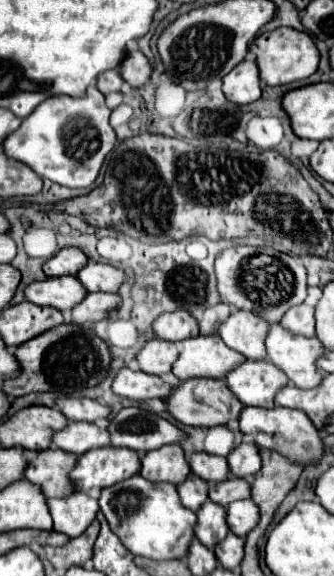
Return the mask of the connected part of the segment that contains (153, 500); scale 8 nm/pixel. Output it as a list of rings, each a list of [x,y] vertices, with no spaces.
[[[140,474],[102,490],[100,510],[106,516],[110,530],[134,554],[150,560],[182,560],[194,540],[196,514],[182,506],[176,486],[154,484]]]

